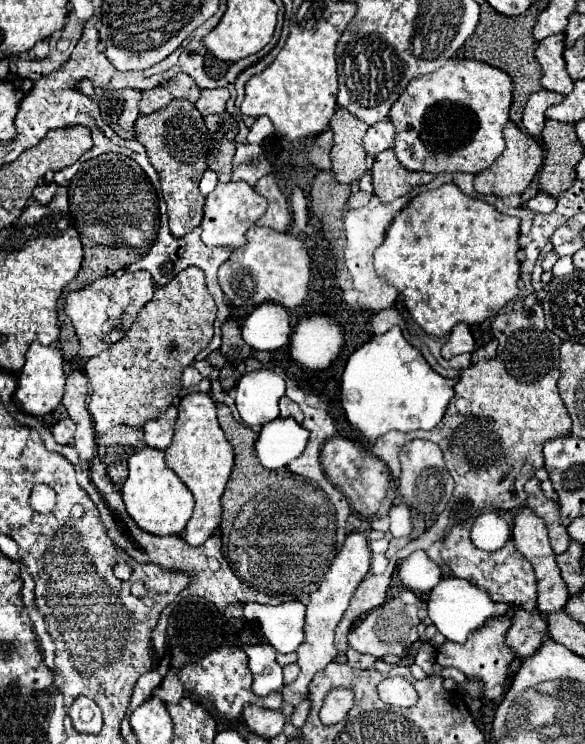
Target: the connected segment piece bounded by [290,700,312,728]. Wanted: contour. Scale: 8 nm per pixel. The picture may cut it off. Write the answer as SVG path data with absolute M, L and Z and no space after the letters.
M302 700L302 704L294 710L290 722L292 722L296 728L302 728L302 726L304 726L304 722L306 722L306 718L308 718L308 712L310 712L310 706L312 706L310 700Z

